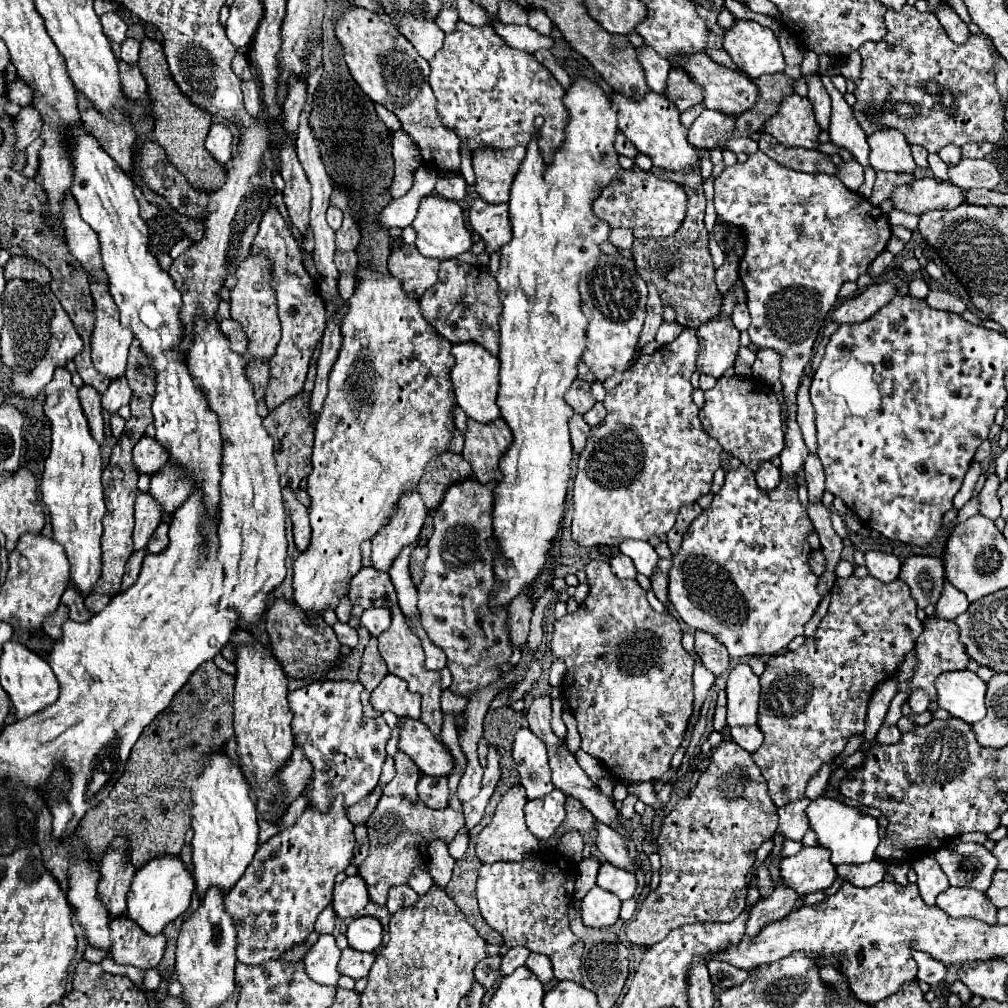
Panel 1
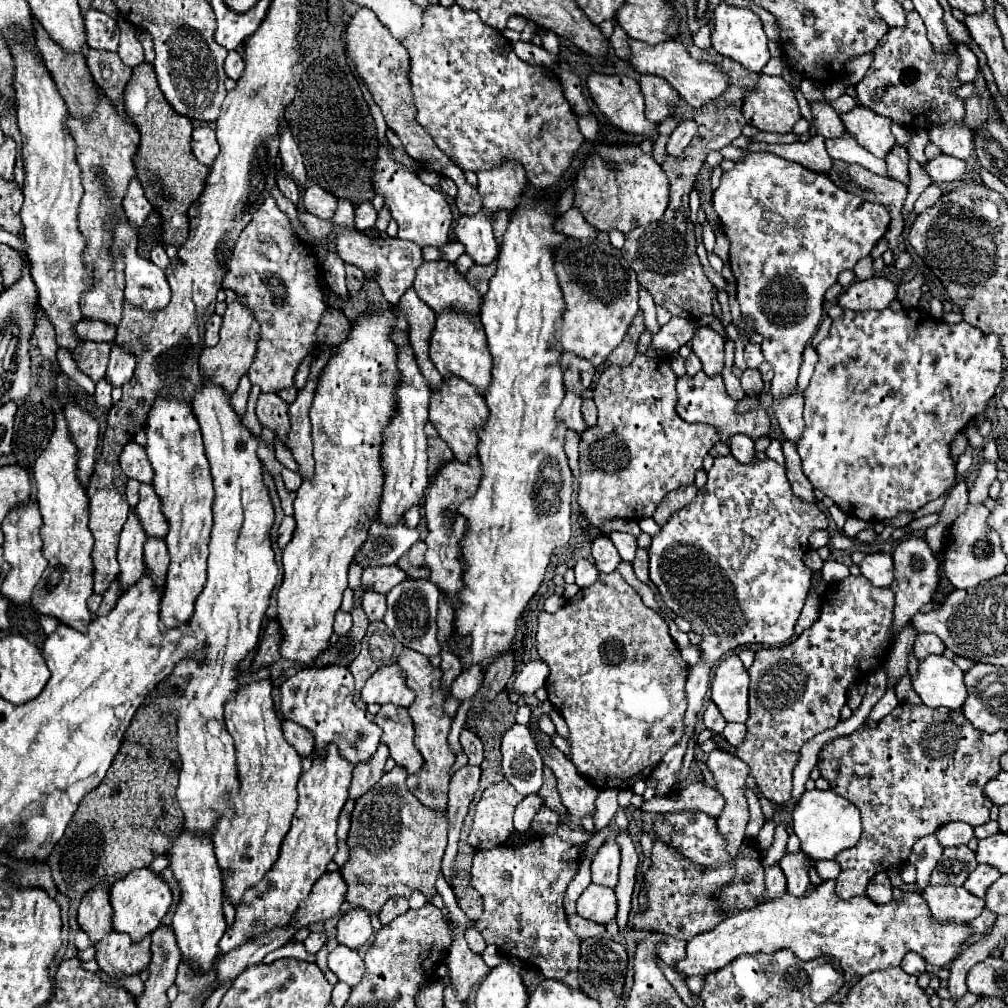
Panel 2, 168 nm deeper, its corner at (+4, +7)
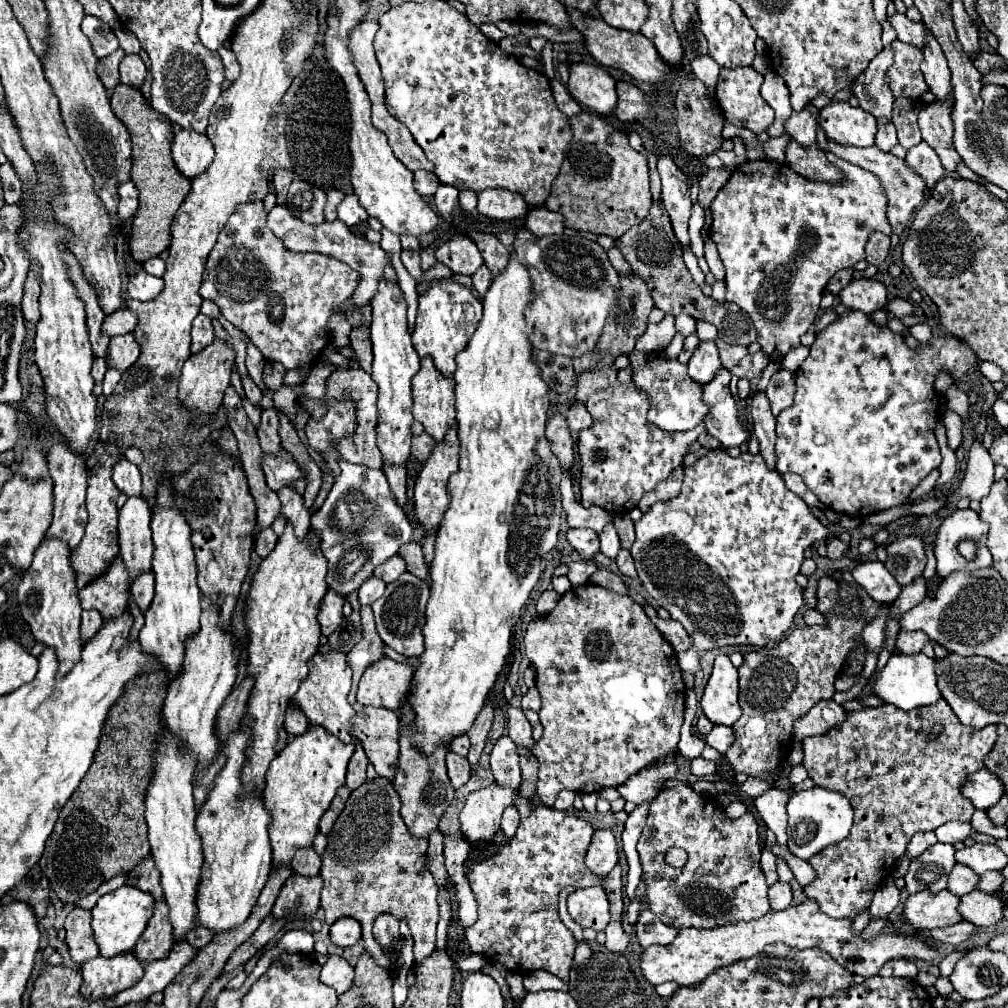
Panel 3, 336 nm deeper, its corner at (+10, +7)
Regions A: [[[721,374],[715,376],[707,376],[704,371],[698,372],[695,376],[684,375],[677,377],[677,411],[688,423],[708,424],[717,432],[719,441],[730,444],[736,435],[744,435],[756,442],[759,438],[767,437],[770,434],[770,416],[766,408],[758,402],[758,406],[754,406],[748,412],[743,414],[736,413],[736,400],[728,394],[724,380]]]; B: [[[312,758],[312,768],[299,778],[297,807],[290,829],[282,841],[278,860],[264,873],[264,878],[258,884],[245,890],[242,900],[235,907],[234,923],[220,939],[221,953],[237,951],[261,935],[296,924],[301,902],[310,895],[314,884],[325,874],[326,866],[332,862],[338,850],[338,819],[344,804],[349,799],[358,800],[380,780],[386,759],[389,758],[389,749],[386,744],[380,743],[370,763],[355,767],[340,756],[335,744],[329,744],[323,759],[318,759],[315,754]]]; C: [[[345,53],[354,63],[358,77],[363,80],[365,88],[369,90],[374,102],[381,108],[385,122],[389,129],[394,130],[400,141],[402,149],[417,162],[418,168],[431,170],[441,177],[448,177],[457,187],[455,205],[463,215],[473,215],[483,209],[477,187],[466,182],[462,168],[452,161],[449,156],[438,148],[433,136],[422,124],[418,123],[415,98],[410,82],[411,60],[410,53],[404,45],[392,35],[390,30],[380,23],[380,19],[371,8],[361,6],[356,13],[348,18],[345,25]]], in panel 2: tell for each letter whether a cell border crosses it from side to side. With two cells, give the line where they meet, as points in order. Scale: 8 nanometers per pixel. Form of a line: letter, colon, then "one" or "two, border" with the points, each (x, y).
A: one
B: two, border (353, 767), (347, 789), (349, 798)
C: one

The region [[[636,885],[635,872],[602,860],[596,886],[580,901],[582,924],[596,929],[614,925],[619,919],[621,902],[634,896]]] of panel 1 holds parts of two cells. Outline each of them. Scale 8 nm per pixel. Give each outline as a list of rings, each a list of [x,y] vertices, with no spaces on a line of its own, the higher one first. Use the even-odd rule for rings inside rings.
[[[602,860],[596,876],[596,886],[617,895],[624,902],[634,896],[636,885],[635,872],[623,870],[622,867],[615,867]]]
[[[598,886],[592,887],[580,902],[579,913],[582,924],[587,928],[607,928],[614,925],[619,919],[620,898],[605,889]]]

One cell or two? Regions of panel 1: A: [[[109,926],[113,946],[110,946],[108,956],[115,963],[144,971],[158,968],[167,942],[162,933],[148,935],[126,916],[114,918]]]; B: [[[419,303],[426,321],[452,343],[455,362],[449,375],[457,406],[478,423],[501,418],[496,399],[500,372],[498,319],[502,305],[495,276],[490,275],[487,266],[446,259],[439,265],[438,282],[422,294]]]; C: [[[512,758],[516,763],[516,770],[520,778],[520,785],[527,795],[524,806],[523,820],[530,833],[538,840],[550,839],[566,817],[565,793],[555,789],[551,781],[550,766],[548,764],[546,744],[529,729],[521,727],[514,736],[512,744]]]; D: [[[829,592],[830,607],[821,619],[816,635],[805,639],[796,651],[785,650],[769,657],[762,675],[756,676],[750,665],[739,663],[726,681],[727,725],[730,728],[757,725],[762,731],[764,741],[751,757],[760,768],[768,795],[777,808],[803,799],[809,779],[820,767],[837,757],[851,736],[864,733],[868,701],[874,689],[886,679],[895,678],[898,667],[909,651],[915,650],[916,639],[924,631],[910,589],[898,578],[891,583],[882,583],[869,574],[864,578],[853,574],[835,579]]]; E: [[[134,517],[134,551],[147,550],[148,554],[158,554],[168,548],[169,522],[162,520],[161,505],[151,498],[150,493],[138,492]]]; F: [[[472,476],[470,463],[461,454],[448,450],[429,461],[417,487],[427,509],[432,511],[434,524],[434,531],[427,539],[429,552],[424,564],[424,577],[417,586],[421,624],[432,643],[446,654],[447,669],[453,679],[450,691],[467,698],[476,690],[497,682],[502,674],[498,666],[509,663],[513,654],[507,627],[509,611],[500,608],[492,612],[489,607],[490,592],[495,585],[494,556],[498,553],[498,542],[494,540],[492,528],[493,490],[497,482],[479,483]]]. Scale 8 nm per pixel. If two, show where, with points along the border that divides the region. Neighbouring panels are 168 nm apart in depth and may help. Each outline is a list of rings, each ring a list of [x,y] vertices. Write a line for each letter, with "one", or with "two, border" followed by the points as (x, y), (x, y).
A: one
B: two, border (452, 344), (454, 342), (475, 341), (497, 356)
C: two, border (554, 787), (549, 793), (539, 798), (527, 800)
D: two, border (759, 676), (760, 689), (756, 717), (757, 724)
E: two, border (162, 520), (150, 536), (146, 546), (147, 549)
F: two, border (471, 477), (454, 482), (445, 491), (443, 497), (432, 511)

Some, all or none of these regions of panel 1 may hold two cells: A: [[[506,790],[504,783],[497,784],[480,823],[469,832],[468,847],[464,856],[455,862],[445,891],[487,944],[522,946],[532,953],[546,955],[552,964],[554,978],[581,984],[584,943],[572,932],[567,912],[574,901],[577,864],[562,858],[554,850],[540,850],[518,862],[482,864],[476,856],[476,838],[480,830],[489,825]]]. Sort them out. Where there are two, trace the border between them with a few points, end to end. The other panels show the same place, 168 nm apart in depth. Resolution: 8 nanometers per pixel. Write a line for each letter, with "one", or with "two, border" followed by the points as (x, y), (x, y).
A: two, border (482, 864), (477, 871), (475, 899), (481, 917), (501, 936), (503, 944)

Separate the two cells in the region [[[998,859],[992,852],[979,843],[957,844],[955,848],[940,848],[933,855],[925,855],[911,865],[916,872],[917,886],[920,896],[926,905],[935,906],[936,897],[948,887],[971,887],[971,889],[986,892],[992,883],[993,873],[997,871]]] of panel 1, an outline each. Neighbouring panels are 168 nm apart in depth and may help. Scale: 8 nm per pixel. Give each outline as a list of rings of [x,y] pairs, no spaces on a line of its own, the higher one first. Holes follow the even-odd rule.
[[[979,843],[957,844],[955,848],[940,848],[933,853],[952,887],[971,887],[986,892],[997,871],[998,859]]]
[[[925,855],[911,865],[916,872],[920,896],[926,905],[935,906],[936,897],[950,887],[946,874],[933,855]]]

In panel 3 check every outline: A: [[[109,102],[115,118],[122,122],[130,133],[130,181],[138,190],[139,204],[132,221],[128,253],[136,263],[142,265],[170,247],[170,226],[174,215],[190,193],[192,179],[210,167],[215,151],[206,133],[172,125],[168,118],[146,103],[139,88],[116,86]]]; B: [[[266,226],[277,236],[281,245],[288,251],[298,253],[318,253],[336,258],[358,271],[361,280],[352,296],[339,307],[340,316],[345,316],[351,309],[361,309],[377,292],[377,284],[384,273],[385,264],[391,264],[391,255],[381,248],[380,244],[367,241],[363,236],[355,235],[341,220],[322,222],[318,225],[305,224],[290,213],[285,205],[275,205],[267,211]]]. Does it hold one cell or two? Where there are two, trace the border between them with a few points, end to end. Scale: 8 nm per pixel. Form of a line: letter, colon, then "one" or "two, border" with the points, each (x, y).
A: two, border (174, 126), (170, 141), (171, 162), (182, 175), (191, 180)
B: one

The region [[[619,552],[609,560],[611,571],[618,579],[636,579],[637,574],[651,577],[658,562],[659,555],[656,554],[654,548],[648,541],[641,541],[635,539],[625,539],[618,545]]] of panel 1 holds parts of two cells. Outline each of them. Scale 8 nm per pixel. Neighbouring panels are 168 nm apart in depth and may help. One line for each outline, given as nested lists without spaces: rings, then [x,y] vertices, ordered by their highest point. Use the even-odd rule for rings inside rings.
[[[625,539],[616,549],[631,559],[637,574],[649,578],[653,575],[659,555],[648,541]]]
[[[618,552],[609,560],[611,571],[618,579],[636,579],[637,571],[629,557]]]

